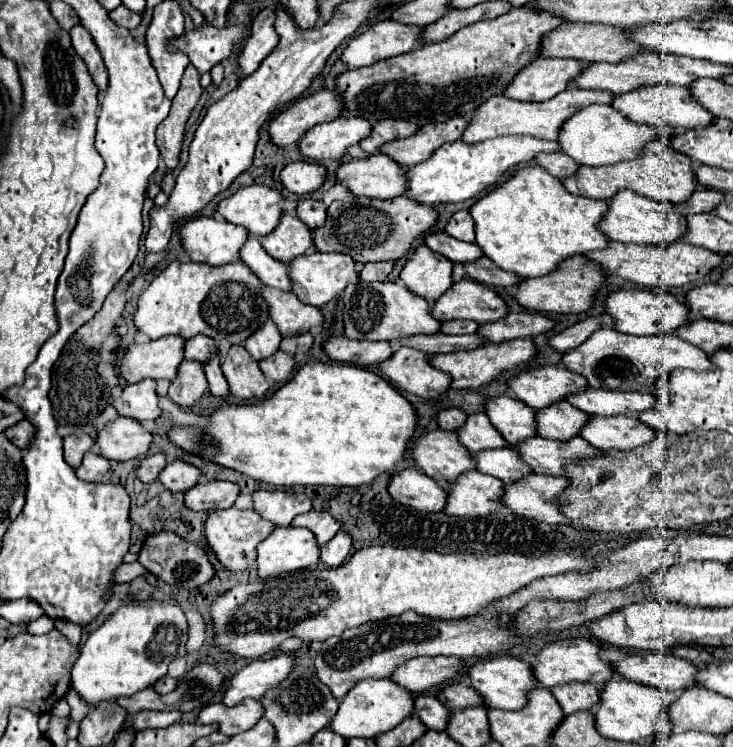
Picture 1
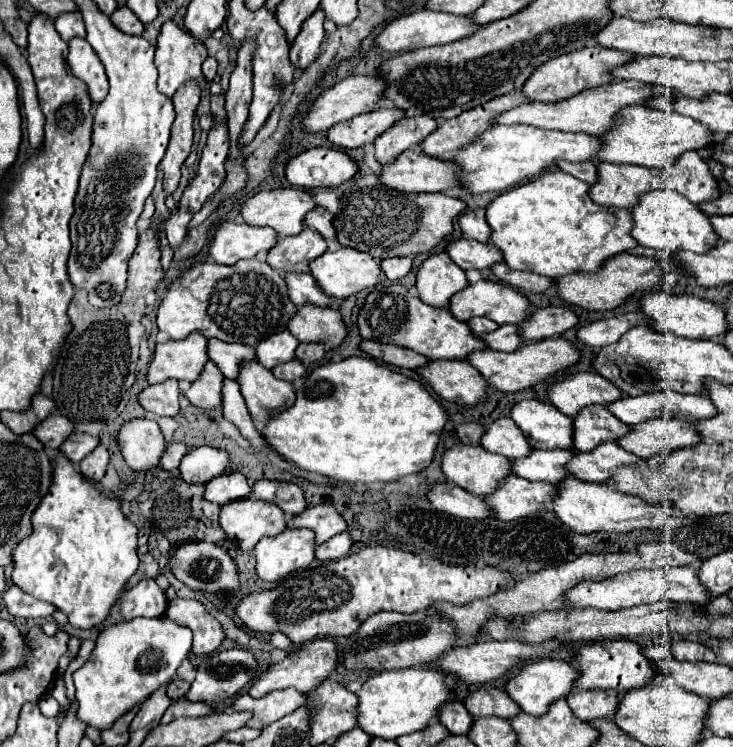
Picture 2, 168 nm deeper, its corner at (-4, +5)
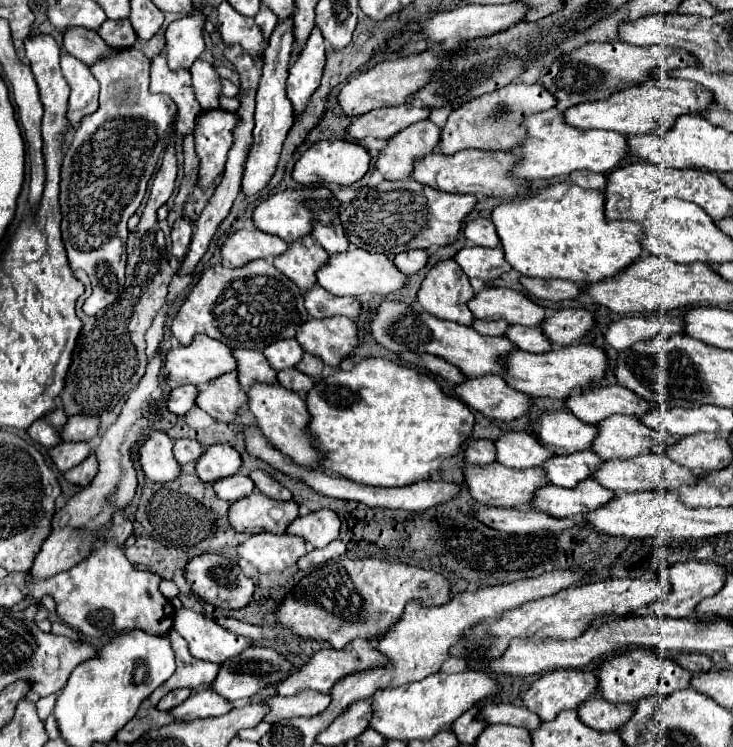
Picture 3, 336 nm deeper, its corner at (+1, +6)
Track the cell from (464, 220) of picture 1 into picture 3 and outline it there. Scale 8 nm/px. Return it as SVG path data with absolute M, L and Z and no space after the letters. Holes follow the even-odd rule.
M483 217L467 223L465 237L473 245L481 245L481 247L499 247L499 243L501 243L493 221L491 219L483 219Z

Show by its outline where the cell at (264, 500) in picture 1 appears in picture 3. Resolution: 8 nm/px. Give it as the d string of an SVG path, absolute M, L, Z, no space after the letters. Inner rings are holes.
M263 469L251 471L249 477L255 481L255 487L257 487L263 495L267 495L267 497L271 497L271 499L289 501L289 499L293 497L291 491L289 491L287 487L283 487L279 481L275 481L275 479L273 479L267 471L263 471Z

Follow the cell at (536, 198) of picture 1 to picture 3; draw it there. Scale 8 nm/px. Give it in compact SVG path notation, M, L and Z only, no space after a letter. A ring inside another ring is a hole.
M559 183L495 207L491 215L507 263L525 277L569 279L591 285L615 277L643 255L643 227L635 221L607 221L603 191Z

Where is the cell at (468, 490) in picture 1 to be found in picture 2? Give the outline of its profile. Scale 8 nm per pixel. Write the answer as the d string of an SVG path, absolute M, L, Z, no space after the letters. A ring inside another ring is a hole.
M512 474L510 478L504 478L492 494L484 496L484 500L492 510L492 518L516 520L540 512L542 506L546 508L552 500L552 490L552 484L530 482Z

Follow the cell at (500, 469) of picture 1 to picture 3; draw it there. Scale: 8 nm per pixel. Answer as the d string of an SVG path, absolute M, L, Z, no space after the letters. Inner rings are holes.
M579 451L573 455L557 455L553 459L549 459L543 469L547 473L547 479L551 481L551 485L559 485L559 487L575 487L577 483L589 479L595 469L599 469L599 465L603 465L603 459L593 453L593 451Z

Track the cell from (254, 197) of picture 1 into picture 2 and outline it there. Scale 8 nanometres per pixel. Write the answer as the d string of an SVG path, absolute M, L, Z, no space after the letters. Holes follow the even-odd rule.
M274 188L248 198L240 214L246 224L270 226L282 236L294 236L304 228L302 220L314 206L312 196L300 188Z

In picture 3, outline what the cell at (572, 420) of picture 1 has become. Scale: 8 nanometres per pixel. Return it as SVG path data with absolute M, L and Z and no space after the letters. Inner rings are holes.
M611 415L609 419L597 425L599 435L595 437L593 451L603 459L631 459L643 453L651 453L653 447L661 445L661 449L679 443L679 437L671 433L657 433L645 425L637 417L627 415Z

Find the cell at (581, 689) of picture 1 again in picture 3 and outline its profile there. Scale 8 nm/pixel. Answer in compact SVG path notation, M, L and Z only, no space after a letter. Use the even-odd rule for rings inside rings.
M593 697L583 707L579 707L577 713L579 713L579 719L591 729L617 731L633 717L635 709L631 705L609 703L603 697Z

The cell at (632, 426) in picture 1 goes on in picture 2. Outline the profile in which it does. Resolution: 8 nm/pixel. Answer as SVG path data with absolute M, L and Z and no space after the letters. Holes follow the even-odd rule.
M654 418L652 422L632 426L632 434L624 434L616 444L640 458L648 458L664 450L694 446L696 442L700 442L700 436L690 422L680 422L680 418Z

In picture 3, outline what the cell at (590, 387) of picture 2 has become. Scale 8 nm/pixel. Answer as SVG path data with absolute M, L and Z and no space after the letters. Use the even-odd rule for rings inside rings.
M595 385L583 393L573 393L567 399L567 409L583 423L597 425L599 421L617 413L641 417L649 411L649 403L621 385Z

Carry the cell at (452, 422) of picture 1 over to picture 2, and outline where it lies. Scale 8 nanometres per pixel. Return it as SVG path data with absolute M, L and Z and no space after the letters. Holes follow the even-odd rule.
M466 422L456 426L456 434L464 444L478 444L482 432L484 432L484 426L480 422Z

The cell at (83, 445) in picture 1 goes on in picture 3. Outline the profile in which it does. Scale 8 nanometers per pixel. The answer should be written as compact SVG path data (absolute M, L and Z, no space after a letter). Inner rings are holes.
M85 441L83 443L63 443L63 445L57 445L57 447L49 449L49 457L53 459L53 463L55 463L55 467L59 471L73 469L89 453L91 453L91 449L89 449L89 445Z

